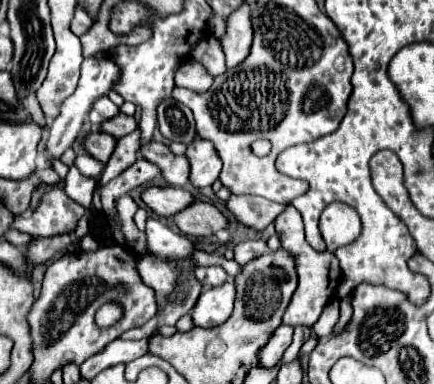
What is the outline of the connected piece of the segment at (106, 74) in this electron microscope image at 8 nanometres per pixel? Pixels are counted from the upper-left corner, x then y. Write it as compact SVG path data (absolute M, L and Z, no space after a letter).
M86 58L84 60L84 64L82 64L82 76L80 76L76 92L70 98L66 98L66 104L62 104L62 112L60 112L58 120L54 120L52 126L50 126L48 146L46 146L48 154L46 156L56 156L58 158L58 156L62 156L62 152L66 148L70 148L74 142L78 142L80 130L84 126L84 118L92 110L92 104L98 98L106 96L116 86L116 82L120 80L118 76L120 76L120 68L114 62L110 62L110 60L94 60L94 58Z

